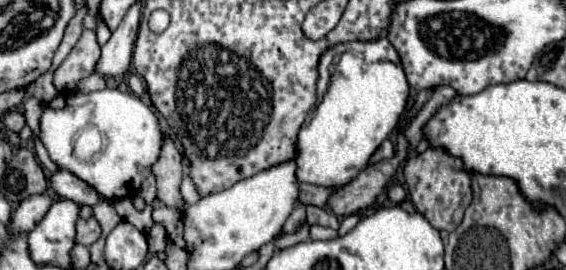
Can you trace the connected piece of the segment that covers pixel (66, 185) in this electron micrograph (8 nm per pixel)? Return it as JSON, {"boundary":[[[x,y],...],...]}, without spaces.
{"boundary":[[[60,169],[58,173],[52,175],[50,179],[52,189],[56,191],[56,195],[70,199],[78,205],[98,205],[102,199],[102,195],[98,195],[98,191],[94,191],[94,187],[86,187],[86,183],[82,183],[82,179],[78,179],[76,175],[70,175],[70,171]]]}

